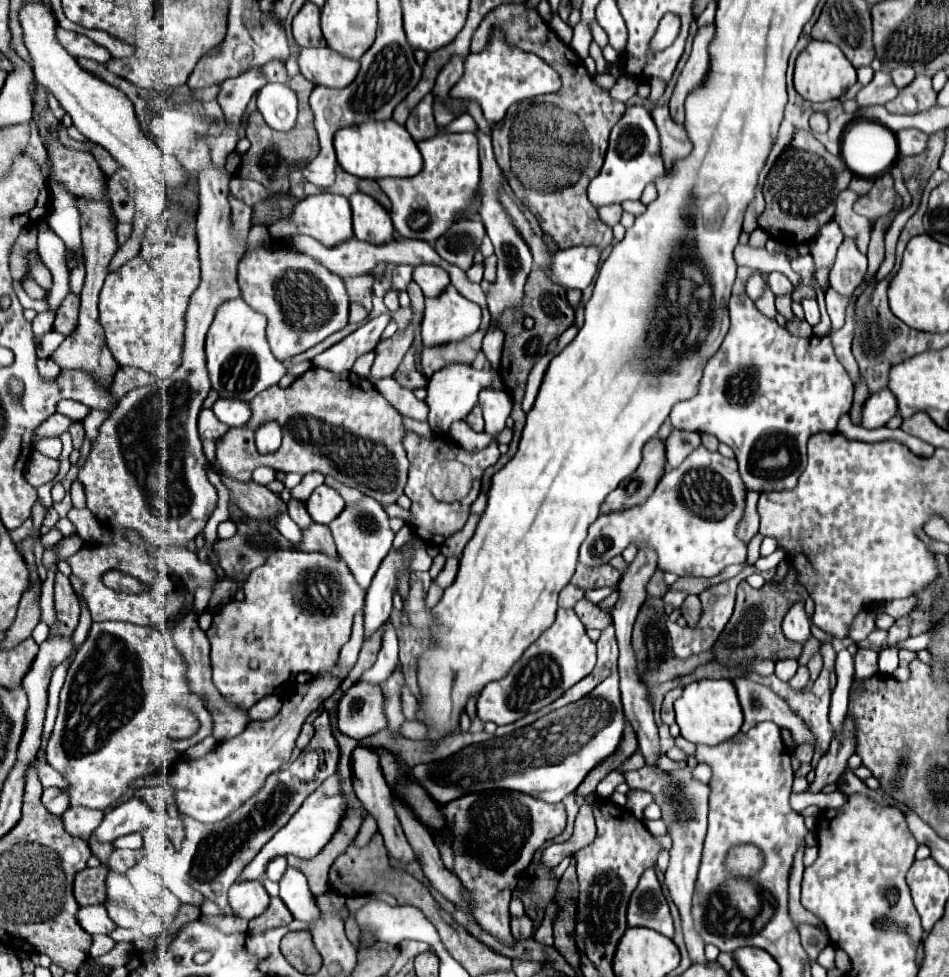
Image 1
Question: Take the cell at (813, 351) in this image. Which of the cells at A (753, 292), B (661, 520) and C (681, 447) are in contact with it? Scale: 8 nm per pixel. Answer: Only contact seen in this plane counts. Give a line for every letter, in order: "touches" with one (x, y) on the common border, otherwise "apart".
A: touches (749, 297)
B: touches (739, 475)
C: touches (686, 430)

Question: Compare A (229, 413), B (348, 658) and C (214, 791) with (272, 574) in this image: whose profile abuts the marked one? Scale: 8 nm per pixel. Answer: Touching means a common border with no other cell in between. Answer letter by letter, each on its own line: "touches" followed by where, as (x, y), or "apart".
A: apart
B: touches (350, 633)
C: touches (324, 668)

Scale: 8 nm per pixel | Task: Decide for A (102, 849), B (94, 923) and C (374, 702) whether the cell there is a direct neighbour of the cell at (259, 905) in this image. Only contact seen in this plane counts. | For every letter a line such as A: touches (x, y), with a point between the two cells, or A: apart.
A: apart
B: apart
C: apart

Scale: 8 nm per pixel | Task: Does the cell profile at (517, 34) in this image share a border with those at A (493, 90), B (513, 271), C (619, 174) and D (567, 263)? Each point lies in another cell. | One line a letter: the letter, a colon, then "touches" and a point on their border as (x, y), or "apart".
A: touches (524, 51)
B: touches (495, 157)
C: touches (603, 161)
D: touches (582, 245)

